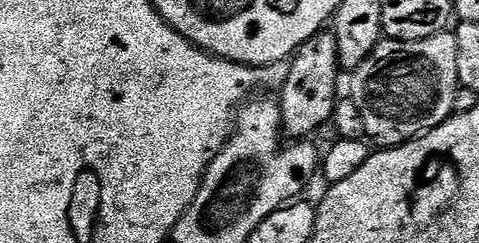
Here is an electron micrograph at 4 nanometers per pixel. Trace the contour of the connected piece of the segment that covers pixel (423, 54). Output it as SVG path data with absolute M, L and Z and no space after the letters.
M448 30L446 32L438 32L433 34L433 38L421 38L420 40L414 40L413 42L405 42L404 40L389 40L382 39L379 45L373 50L373 54L369 54L369 58L365 58L361 62L361 66L354 69L353 75L355 76L351 80L351 92L349 92L349 99L355 103L357 110L361 110L361 118L365 122L365 130L367 136L372 141L376 140L380 149L395 148L398 144L408 144L410 140L414 140L423 135L425 132L431 131L439 124L444 124L446 120L451 119L454 113L454 95L457 94L461 87L459 83L459 75L457 74L457 38L454 31Z

